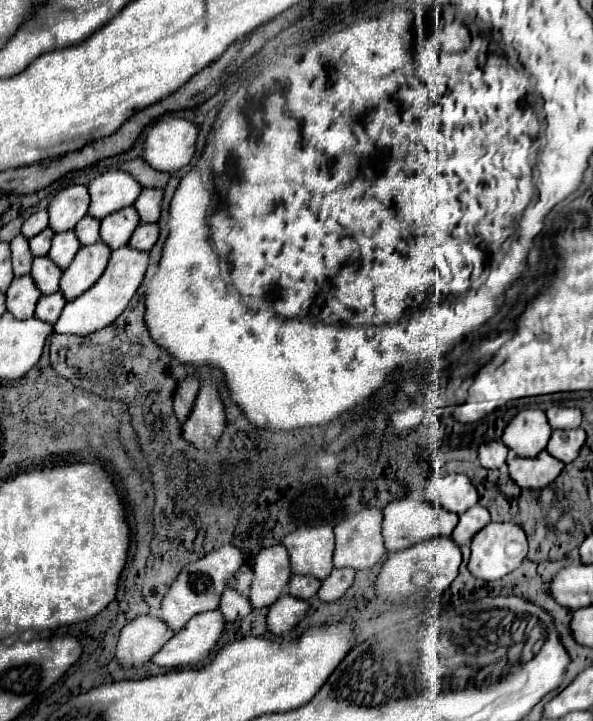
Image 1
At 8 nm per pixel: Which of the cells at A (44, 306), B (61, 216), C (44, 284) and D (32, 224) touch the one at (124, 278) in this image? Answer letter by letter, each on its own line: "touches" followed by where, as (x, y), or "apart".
A: touches (60, 314)
B: apart
C: apart
D: apart

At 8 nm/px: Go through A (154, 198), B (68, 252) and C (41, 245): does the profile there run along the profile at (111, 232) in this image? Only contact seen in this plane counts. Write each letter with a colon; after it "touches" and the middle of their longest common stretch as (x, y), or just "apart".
A: touches (137, 213)
B: apart
C: apart

